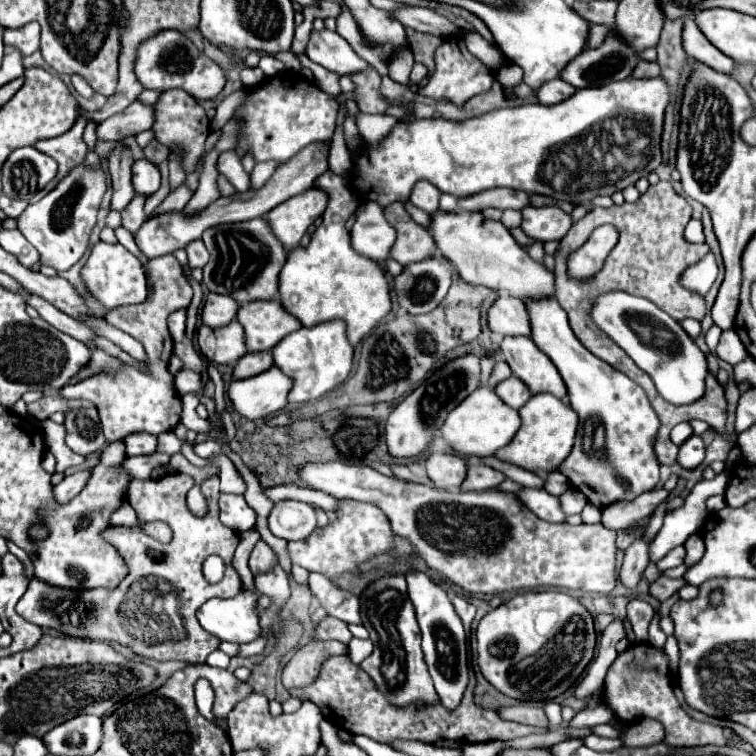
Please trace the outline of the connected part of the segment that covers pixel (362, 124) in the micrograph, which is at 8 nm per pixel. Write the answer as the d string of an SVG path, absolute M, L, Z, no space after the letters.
M362 111L356 113L358 131L370 143L378 143L384 135L388 135L388 131L392 129L394 123L396 123L396 119L390 115L366 115Z

